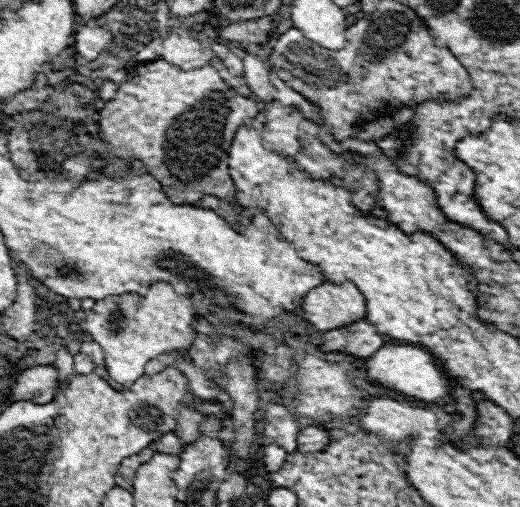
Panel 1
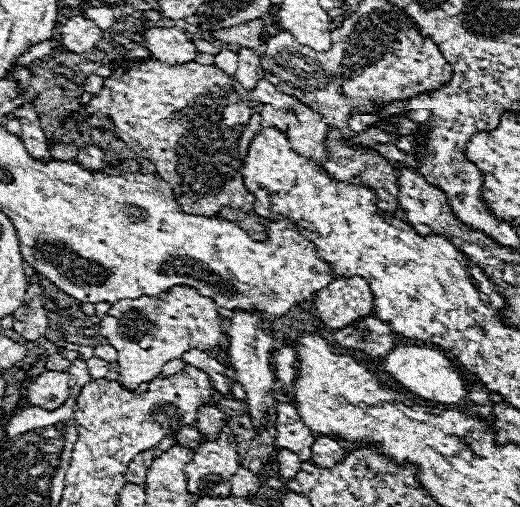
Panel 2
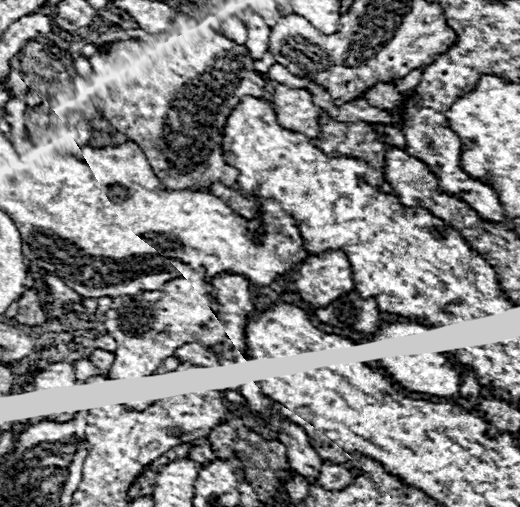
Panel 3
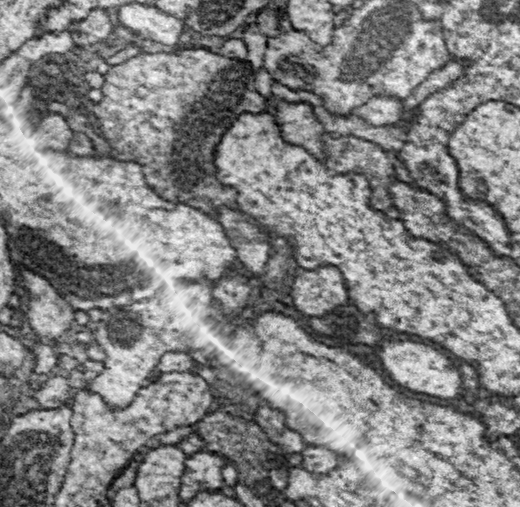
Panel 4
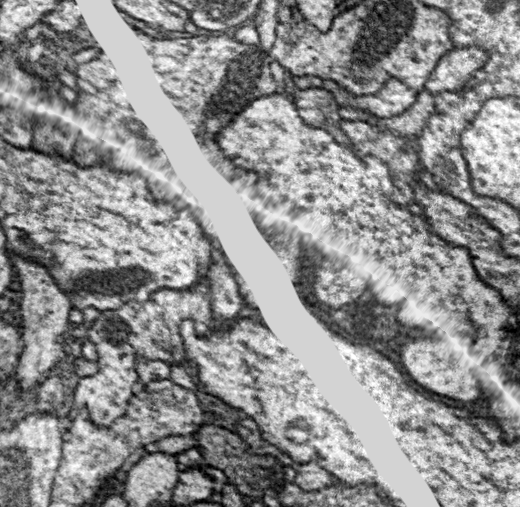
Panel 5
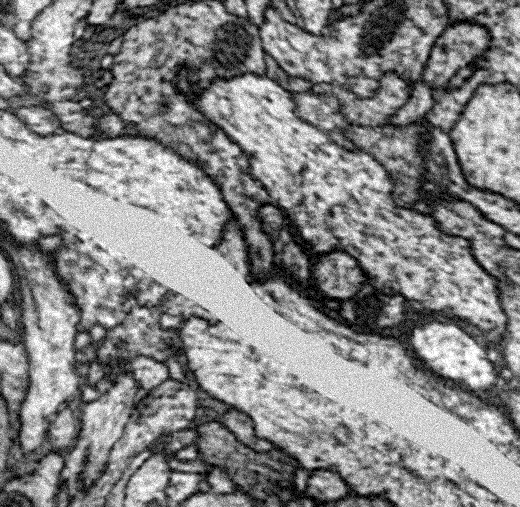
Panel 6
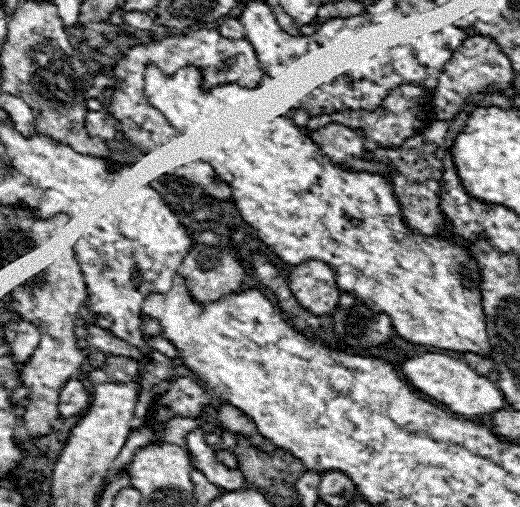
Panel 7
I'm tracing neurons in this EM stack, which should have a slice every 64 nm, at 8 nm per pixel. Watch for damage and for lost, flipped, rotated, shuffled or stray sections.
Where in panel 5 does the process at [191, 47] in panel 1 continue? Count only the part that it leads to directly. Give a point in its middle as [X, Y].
[143, 4]

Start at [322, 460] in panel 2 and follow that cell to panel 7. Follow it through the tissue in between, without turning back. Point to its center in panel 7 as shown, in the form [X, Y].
[337, 491]

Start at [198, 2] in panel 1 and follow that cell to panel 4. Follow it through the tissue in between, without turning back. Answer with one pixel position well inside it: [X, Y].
[177, 5]

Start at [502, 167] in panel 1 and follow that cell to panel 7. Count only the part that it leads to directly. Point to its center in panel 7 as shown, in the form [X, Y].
[499, 156]

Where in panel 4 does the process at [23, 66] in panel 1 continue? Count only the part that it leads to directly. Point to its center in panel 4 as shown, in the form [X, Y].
[16, 0]

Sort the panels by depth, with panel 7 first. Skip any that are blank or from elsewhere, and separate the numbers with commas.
7, 6, 5, 4, 3, 2, 1

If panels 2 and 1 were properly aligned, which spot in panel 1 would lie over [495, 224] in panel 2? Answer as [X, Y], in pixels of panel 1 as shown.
[486, 222]

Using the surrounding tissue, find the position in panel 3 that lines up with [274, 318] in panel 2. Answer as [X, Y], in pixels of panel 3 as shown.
[257, 297]

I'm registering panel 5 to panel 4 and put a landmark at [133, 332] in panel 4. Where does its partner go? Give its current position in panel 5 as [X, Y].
[125, 336]

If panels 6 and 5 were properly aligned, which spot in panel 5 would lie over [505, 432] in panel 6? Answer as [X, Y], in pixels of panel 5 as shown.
[497, 442]

